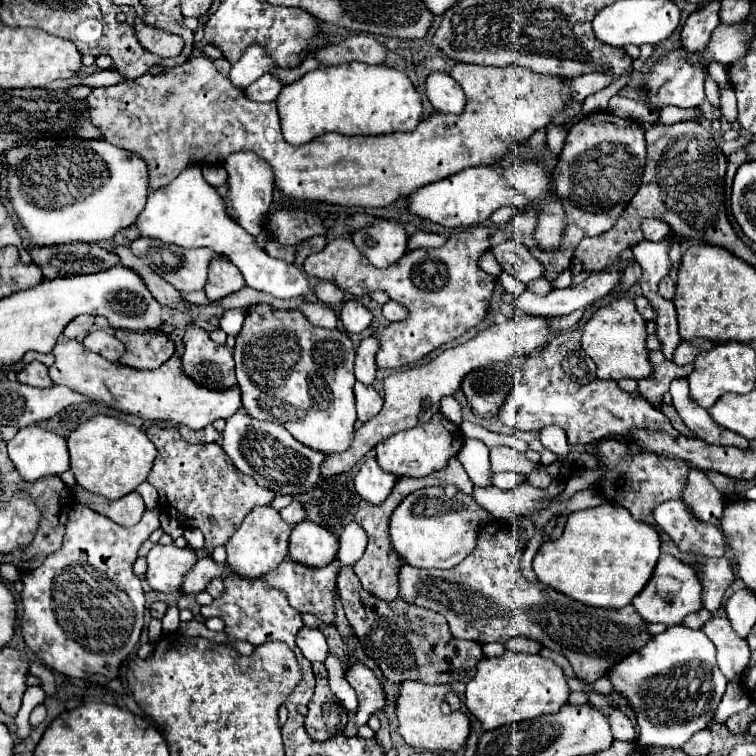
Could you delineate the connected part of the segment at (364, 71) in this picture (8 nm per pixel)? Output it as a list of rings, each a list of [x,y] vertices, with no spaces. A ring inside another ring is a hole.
[[[362,62],[310,70],[300,80],[282,88],[276,98],[276,108],[282,122],[282,134],[294,146],[308,144],[328,132],[344,136],[410,132],[422,118],[420,96],[406,74],[388,66]]]

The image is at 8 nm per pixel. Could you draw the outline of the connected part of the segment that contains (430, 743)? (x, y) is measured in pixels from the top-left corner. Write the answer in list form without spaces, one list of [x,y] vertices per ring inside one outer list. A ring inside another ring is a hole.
[[[414,680],[402,682],[400,694],[396,698],[398,732],[412,748],[432,750],[432,752],[442,752],[442,750],[456,752],[464,746],[464,742],[470,734],[470,718],[464,712],[444,714],[440,710],[444,696],[448,692],[450,692],[448,686],[430,686],[430,684],[420,684],[420,682],[414,682]]]

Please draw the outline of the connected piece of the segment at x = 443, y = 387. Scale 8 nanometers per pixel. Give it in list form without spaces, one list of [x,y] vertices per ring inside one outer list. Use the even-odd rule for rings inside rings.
[[[532,316],[532,318],[522,318],[522,320],[506,320],[502,324],[494,324],[488,330],[480,332],[476,338],[444,350],[436,360],[418,366],[418,368],[408,368],[402,372],[394,372],[388,378],[384,378],[384,406],[378,416],[370,418],[364,422],[354,436],[354,442],[350,444],[348,450],[340,454],[326,454],[320,474],[322,478],[330,478],[334,474],[348,472],[356,462],[360,462],[366,452],[370,452],[380,440],[392,436],[398,430],[406,430],[412,426],[420,426],[430,420],[434,412],[440,410],[440,398],[442,396],[452,396],[458,388],[460,382],[464,380],[466,374],[472,370],[478,370],[480,366],[488,366],[492,362],[504,362],[512,356],[528,356],[536,350],[542,350],[548,344],[548,320],[542,316]]]

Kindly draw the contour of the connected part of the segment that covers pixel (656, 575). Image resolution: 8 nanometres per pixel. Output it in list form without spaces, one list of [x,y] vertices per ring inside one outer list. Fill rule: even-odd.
[[[662,552],[660,558],[658,558],[656,568],[652,572],[652,578],[648,580],[648,584],[644,586],[644,590],[634,596],[632,606],[636,608],[636,612],[646,622],[662,622],[666,626],[682,624],[682,620],[684,620],[686,614],[698,612],[702,608],[702,582],[700,582],[700,578],[696,578],[696,568],[692,564],[682,562],[680,558],[676,558],[672,554]],[[670,578],[674,578],[680,584],[678,592],[672,590]]]

